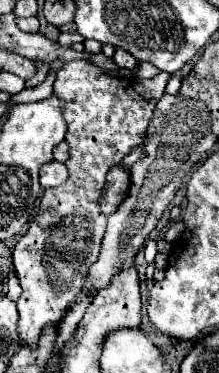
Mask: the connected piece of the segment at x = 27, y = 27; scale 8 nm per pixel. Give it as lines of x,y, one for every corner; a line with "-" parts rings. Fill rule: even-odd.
16,18
16,24
22,32
38,32
40,30
40,20
34,18

